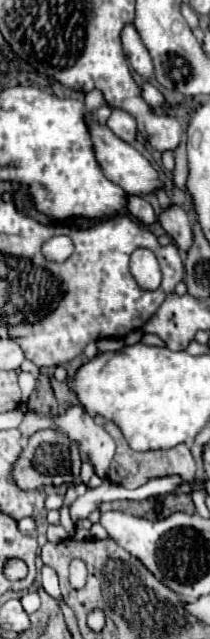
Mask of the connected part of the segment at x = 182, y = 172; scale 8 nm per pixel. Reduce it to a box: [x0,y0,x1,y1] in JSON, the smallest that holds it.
[174,142,188,194]

